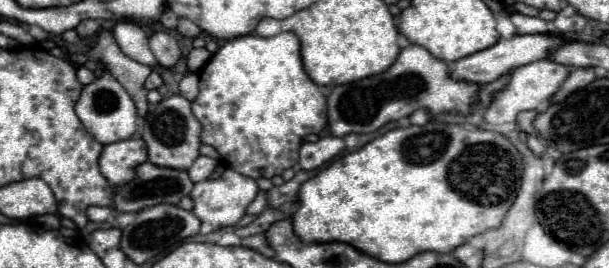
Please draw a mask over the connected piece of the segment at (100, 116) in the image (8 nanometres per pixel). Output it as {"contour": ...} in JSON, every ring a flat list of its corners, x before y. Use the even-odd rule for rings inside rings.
{"contour":[[110,72,100,74,94,82,86,84,82,88,82,96,78,98,76,104,76,116,82,120,84,128,100,142,100,144,112,144,118,140,126,140,132,138,136,132,136,106,130,100,128,92,122,88,122,84,118,84,118,80,114,80,114,76,110,76]]}

